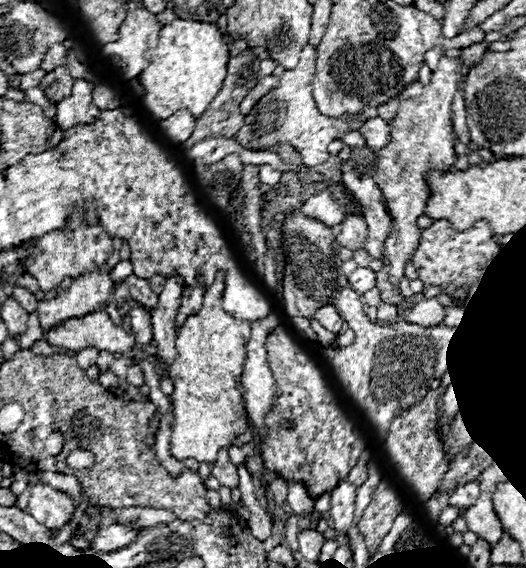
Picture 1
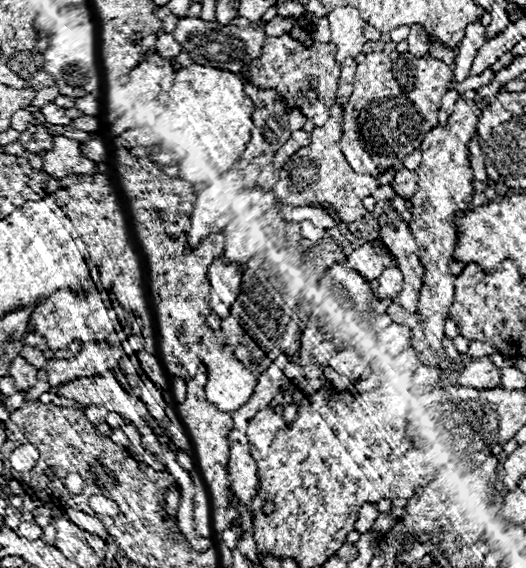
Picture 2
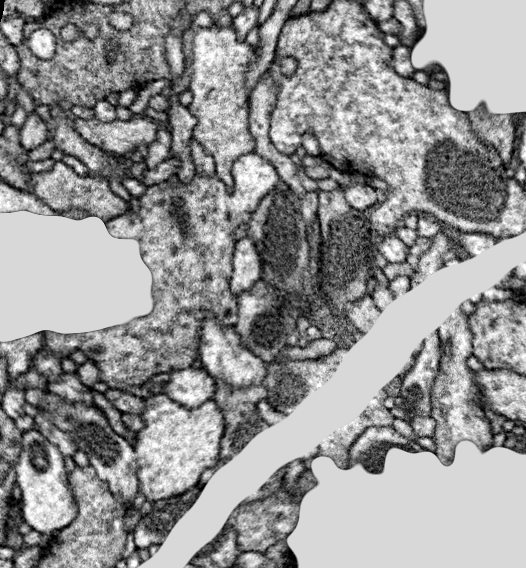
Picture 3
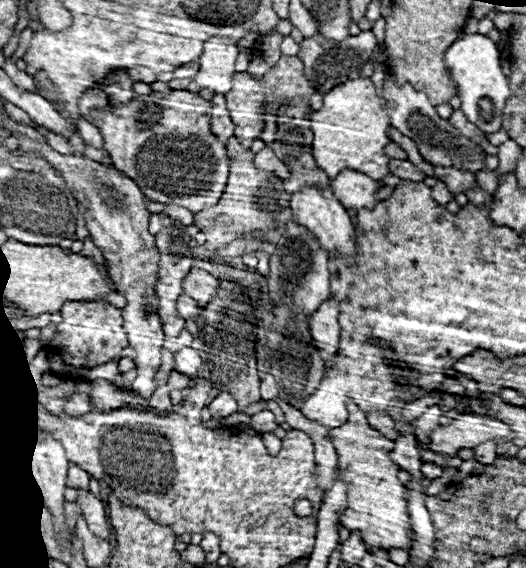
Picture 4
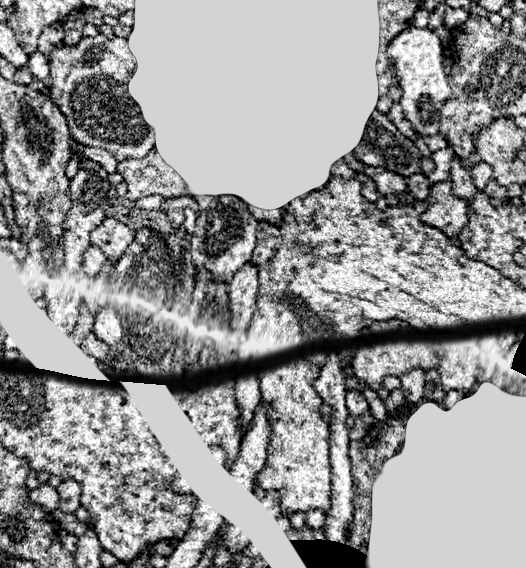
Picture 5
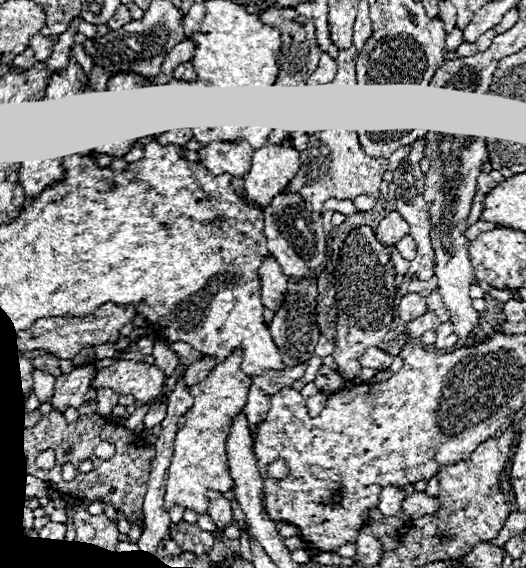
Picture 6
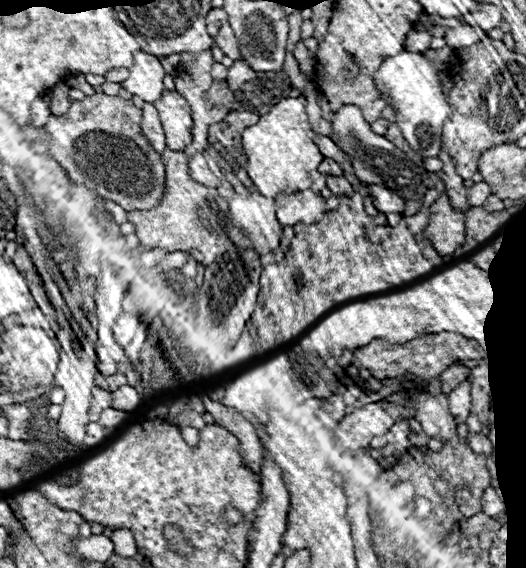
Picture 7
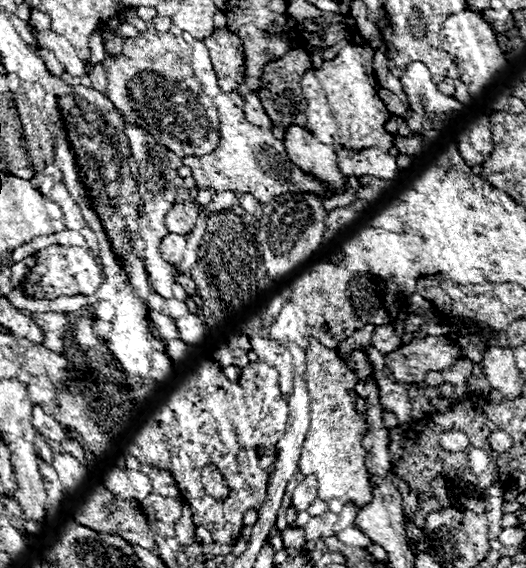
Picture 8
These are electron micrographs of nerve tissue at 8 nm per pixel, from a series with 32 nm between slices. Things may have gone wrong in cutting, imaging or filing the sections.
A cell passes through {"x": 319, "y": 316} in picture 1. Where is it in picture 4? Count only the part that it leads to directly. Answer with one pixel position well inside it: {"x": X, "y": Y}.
{"x": 225, "y": 404}

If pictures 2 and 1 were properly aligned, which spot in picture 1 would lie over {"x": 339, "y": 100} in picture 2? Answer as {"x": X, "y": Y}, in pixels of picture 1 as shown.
{"x": 311, "y": 41}

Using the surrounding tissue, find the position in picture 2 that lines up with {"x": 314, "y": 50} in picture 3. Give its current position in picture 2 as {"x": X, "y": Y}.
{"x": 288, "y": 520}

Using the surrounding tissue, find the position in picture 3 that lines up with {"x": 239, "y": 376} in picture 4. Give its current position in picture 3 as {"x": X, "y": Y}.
{"x": 339, "y": 222}

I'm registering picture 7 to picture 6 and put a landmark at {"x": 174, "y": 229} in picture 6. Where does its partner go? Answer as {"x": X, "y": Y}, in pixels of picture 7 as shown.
{"x": 330, "y": 295}

